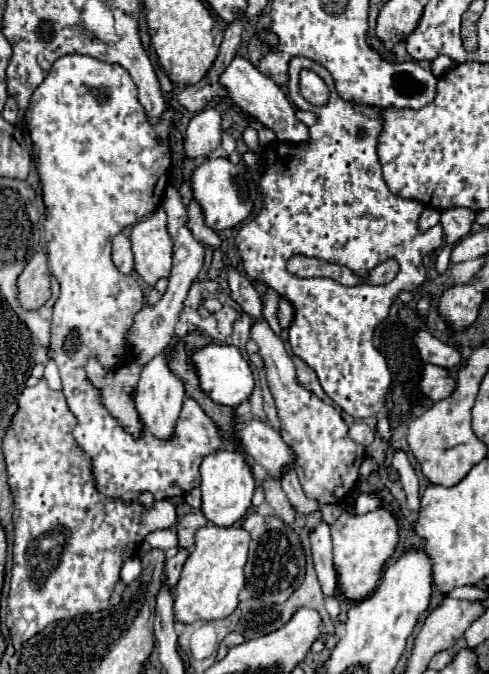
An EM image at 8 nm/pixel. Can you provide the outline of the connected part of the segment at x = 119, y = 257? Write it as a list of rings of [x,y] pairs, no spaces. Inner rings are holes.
[[[117,234],[113,238],[113,264],[121,274],[131,274],[133,272],[133,252],[131,252],[131,242],[125,234]]]

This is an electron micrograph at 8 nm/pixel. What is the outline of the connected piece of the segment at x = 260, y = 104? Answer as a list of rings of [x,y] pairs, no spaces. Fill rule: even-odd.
[[[235,56],[231,60],[231,64],[225,68],[225,72],[219,76],[219,84],[227,90],[227,94],[243,108],[247,110],[251,116],[255,116],[257,120],[263,122],[265,128],[271,128],[279,140],[283,142],[305,142],[309,138],[309,130],[305,124],[301,124],[295,118],[295,108],[293,104],[287,100],[287,96],[283,94],[283,90],[265,74],[261,74],[247,58],[243,56]]]

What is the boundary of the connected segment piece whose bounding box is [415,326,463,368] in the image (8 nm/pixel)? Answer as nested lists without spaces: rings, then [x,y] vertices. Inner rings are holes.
[[[425,326],[417,334],[415,342],[417,342],[417,348],[419,348],[419,354],[421,354],[421,360],[423,362],[445,366],[445,368],[455,368],[463,360],[463,354],[455,346],[445,344],[441,340],[433,338],[431,332]]]

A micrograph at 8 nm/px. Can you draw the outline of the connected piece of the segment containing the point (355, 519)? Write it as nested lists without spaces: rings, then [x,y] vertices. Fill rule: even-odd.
[[[385,508],[351,516],[343,512],[331,526],[333,560],[341,556],[341,593],[350,601],[360,601],[377,588],[385,562],[393,556],[399,542],[399,526],[395,516]]]

